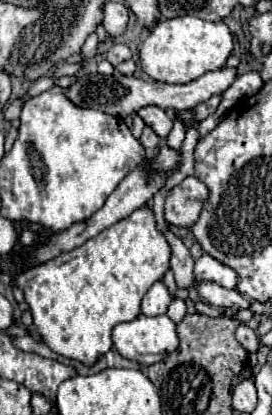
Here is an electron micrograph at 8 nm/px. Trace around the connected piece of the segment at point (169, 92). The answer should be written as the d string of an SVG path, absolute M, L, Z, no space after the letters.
M229 67L205 73L203 77L195 79L191 83L185 83L185 85L169 85L169 83L157 83L157 81L147 83L147 81L137 79L137 77L125 77L121 73L115 73L109 77L105 77L101 73L89 73L89 75L79 75L77 81L67 87L65 95L73 105L77 105L81 109L97 109L97 111L125 119L127 115L137 113L139 109L149 107L149 105L157 105L165 111L169 111L169 109L175 109L175 111L193 109L195 105L207 101L209 97L221 95L235 81L235 77L237 77L237 71L229 69Z

